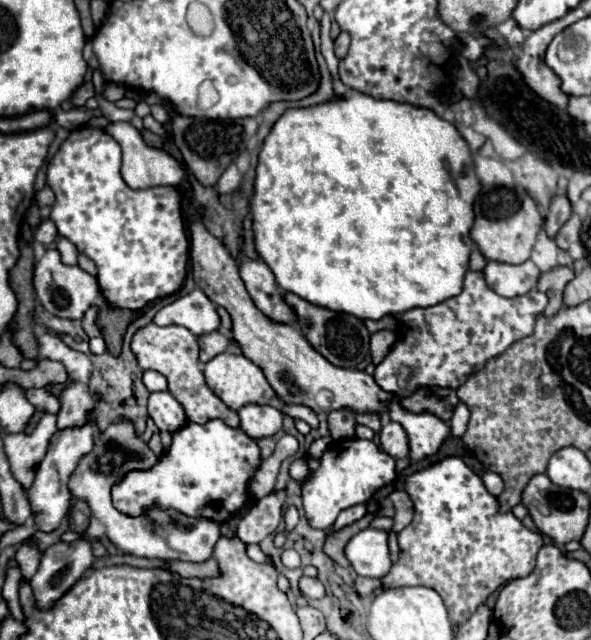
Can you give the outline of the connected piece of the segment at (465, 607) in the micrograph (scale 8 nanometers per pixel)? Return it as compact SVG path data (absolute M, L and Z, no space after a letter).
M447 456L441 462L411 474L403 488L413 502L413 520L399 532L399 560L381 578L381 586L373 590L369 598L375 598L383 590L397 586L429 586L443 598L449 618L453 618L455 624L463 624L475 612L475 608L485 604L489 594L499 586L515 578L525 578L533 572L537 552L543 546L541 534L527 530L511 512L501 514L499 500L489 494L481 478L461 458Z

